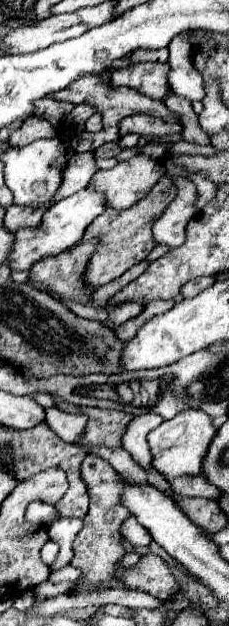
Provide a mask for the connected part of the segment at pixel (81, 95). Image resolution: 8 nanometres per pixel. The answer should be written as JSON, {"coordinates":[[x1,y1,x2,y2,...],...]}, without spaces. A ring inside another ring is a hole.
{"coordinates":[[99,74,97,76,83,76,81,80,75,80,69,88,55,92,53,98,61,100,61,102,71,102,71,104,79,104,81,100,87,100,89,104,93,104,103,114,103,130,101,132,97,132,97,134,79,134,79,136,75,136,71,140,71,146,75,148,75,152,95,150,95,148,99,148,105,142,119,140,117,122,121,118,125,118,125,116,131,116,131,114,149,114,149,116,157,116,161,120,179,120,179,124,181,124,181,118,175,112,171,112,161,100,147,98,147,96,143,96,141,92,137,92,133,88,111,88,109,82,101,82]]}

